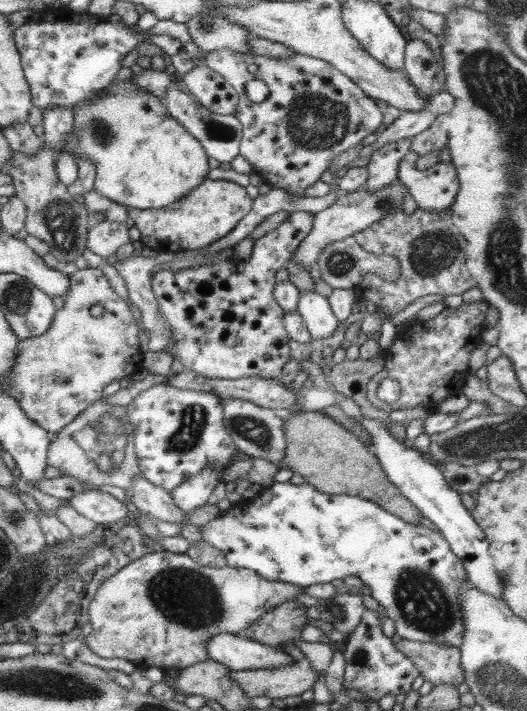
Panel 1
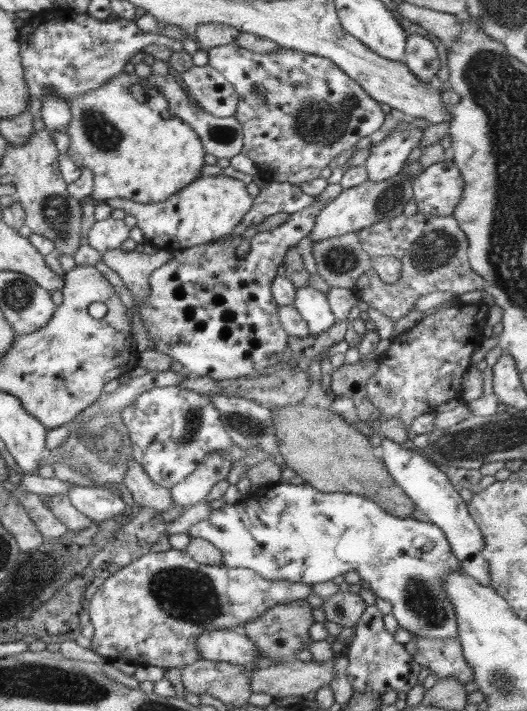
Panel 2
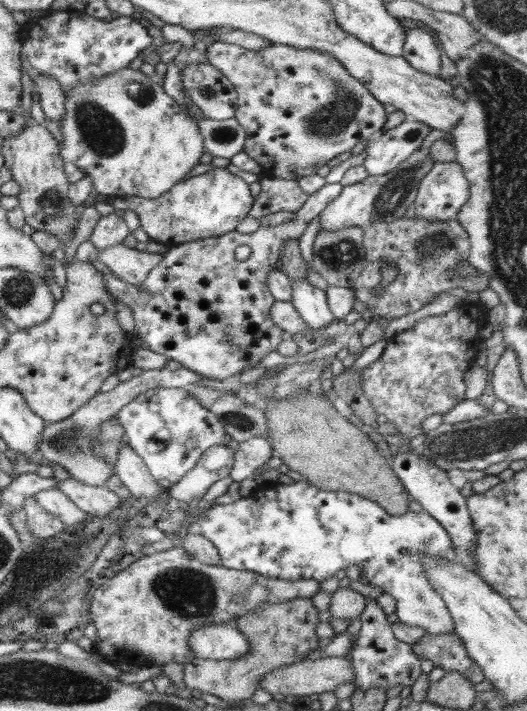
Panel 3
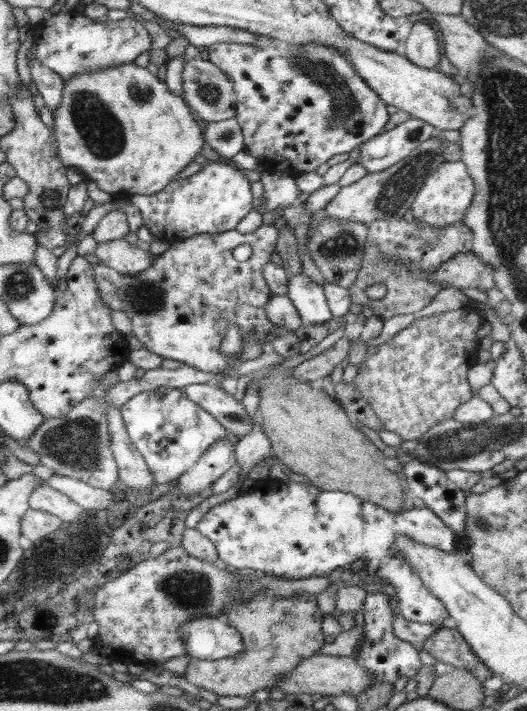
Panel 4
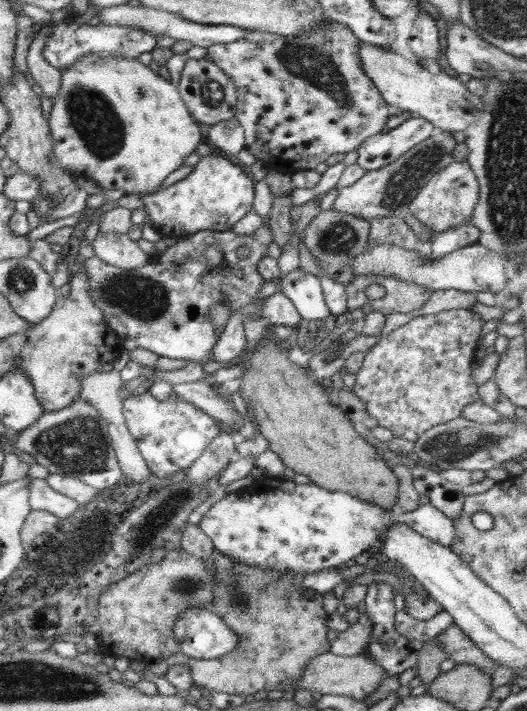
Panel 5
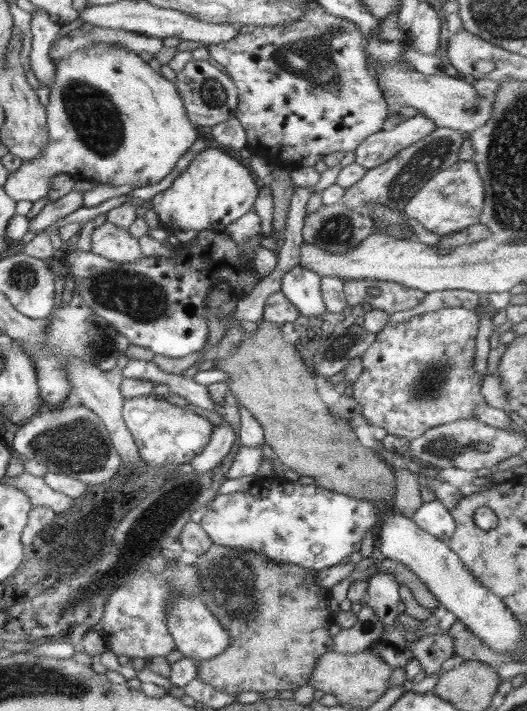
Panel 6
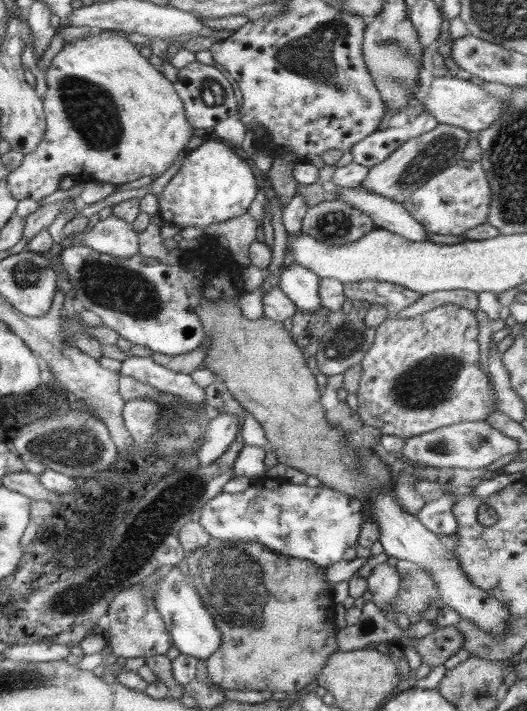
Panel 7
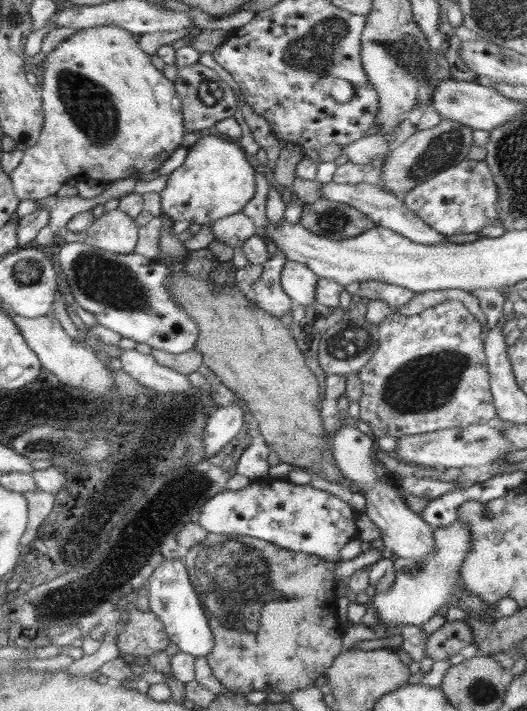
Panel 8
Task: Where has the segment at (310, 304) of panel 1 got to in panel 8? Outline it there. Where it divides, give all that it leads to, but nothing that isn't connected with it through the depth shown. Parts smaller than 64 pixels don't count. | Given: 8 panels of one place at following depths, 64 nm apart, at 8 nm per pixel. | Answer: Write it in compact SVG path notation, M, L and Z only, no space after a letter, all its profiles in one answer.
M287 260L284 263L280 284L292 302L310 305L316 301L316 283L319 276L304 263Z

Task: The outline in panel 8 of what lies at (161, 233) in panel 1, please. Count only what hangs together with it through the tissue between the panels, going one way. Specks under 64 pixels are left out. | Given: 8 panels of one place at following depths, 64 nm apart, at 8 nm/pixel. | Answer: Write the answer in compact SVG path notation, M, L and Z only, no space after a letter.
M202 135L191 147L187 148L184 163L172 173L166 175L166 187L159 193L161 200L162 216L176 221L192 221L201 226L206 223L242 212L245 204L255 194L255 169L246 159L247 153L238 143L228 139L224 135Z

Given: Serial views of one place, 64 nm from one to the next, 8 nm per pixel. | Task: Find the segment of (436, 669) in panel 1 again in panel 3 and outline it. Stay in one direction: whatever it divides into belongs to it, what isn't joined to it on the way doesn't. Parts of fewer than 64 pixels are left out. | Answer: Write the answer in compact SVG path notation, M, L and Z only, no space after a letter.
M455 632L428 633L412 644L412 651L421 658L429 659L434 667L442 667L447 673L458 672L472 683L484 681L483 671L468 655L462 639Z

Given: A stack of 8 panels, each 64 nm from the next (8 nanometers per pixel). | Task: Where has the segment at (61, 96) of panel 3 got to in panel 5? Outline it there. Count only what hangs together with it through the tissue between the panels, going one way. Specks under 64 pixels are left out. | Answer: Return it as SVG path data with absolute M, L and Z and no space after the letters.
M44 22L34 23L34 39L28 54L26 54L26 66L28 73L38 83L43 93L54 102L55 95L60 89L61 70L52 67L44 59L44 50L48 41L48 34L53 34L54 24Z

